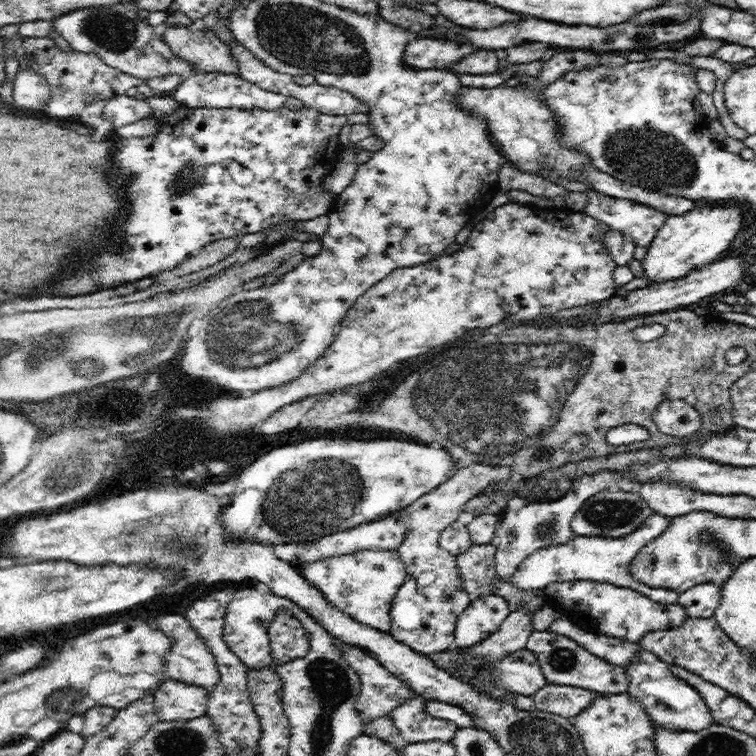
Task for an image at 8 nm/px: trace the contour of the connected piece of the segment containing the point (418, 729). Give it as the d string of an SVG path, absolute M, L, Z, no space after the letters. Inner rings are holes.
M416 695L390 714L407 744L451 741L459 726L455 722L436 719L424 713L424 701L426 700L421 695Z

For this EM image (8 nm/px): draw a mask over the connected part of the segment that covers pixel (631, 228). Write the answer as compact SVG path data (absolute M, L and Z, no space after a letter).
M598 191L588 193L589 205L585 211L642 248L651 246L668 216L668 212L650 204L607 196Z

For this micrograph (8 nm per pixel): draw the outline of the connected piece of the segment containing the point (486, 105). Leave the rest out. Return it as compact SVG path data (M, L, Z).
M572 49L570 52L556 52L553 57L543 62L540 74L533 78L532 83L520 82L519 85L512 87L504 83L494 88L474 88L461 85L458 94L454 98L450 98L450 103L460 113L464 113L468 117L484 120L489 136L504 156L505 162L514 165L518 171L534 177L546 178L544 181L552 180L550 183L554 184L558 184L558 180L587 182L591 172L598 170L594 166L592 157L586 151L580 151L579 148L568 146L563 141L563 134L561 134L562 125L560 124L559 116L548 106L543 96L545 95L545 90L551 84L556 83L559 78L565 77L568 73L592 70L599 67L601 65L600 57L600 53L580 49Z

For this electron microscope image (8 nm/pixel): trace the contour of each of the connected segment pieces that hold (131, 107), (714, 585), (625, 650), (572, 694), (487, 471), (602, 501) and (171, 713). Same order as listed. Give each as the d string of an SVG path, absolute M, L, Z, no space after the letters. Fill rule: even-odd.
M128 95L111 98L104 106L104 118L109 120L114 128L131 124L152 115L153 108L148 100L138 100Z
M710 580L691 586L686 592L679 594L677 603L686 607L690 617L715 616L722 600L723 584L724 582Z
M569 618L553 622L549 631L559 636L566 636L578 642L584 650L594 656L624 668L636 662L637 656L641 654L636 643L584 629Z
M547 682L533 694L534 708L572 718L588 704L592 695L588 689Z
M471 464L459 468L448 483L436 488L408 506L405 513L411 520L411 529L405 543L397 550L406 565L404 584L393 600L390 611L392 626L390 634L412 650L428 655L448 649L454 645L456 623L464 609L472 602L463 589L463 580L457 556L446 552L438 545L439 532L454 522L460 508L472 497L490 491L511 479L510 466L480 466Z
M600 492L600 494L588 499L578 509L578 512L573 514L571 529L576 536L624 536L628 532L632 532L636 526L644 522L652 513L653 510L648 507L638 493Z
M166 678L155 692L155 707L160 721L190 720L207 714L210 689Z

